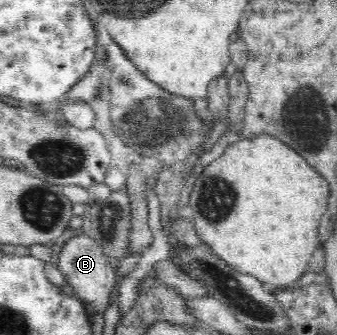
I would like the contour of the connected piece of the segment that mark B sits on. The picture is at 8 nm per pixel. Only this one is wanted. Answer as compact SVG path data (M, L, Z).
M79 232L63 245L58 256L57 266L65 276L65 282L70 286L73 296L88 302L94 308L95 314L103 313L106 310L116 282L115 269L107 260L107 256L99 243L89 238L85 233Z

